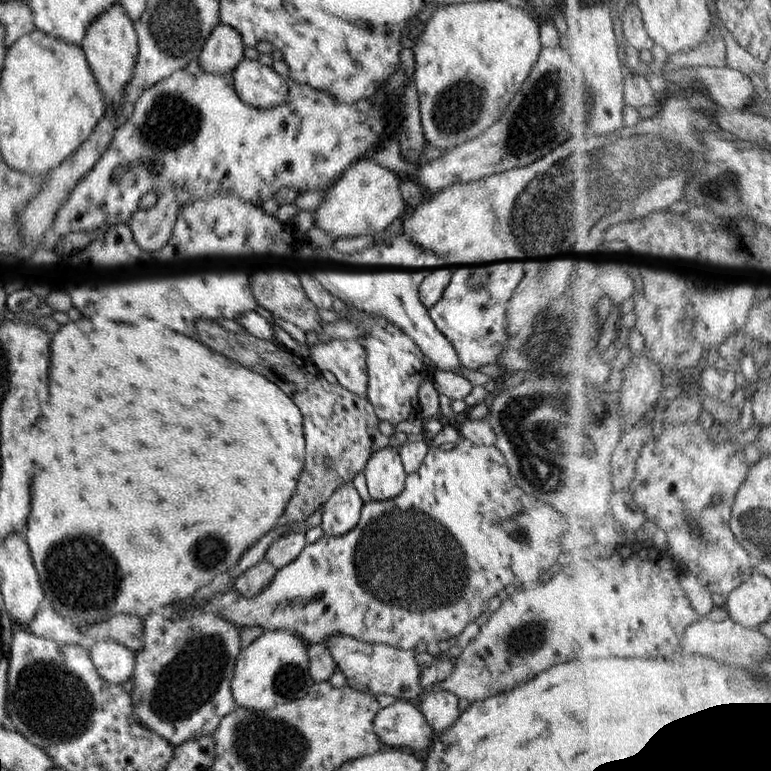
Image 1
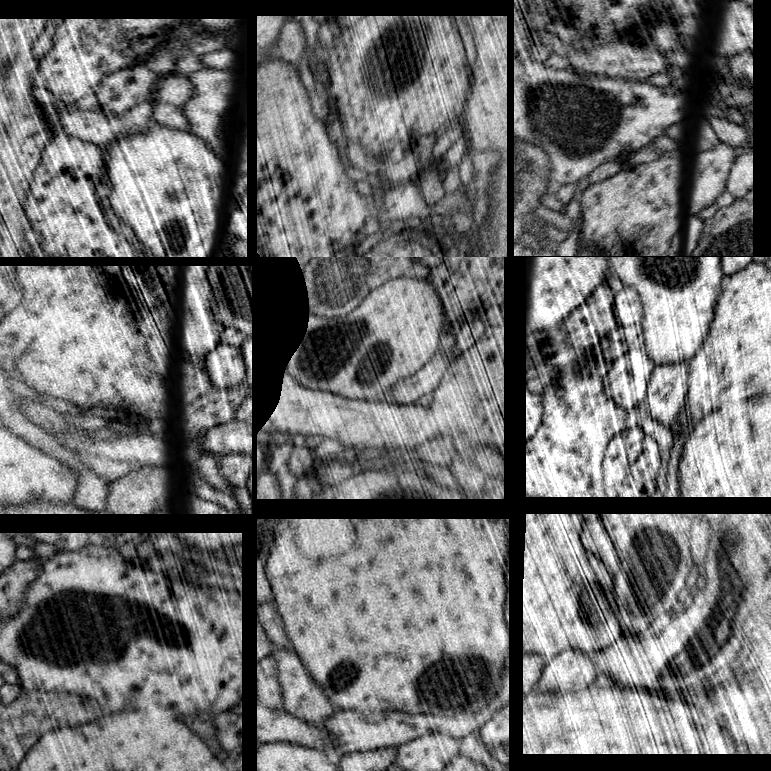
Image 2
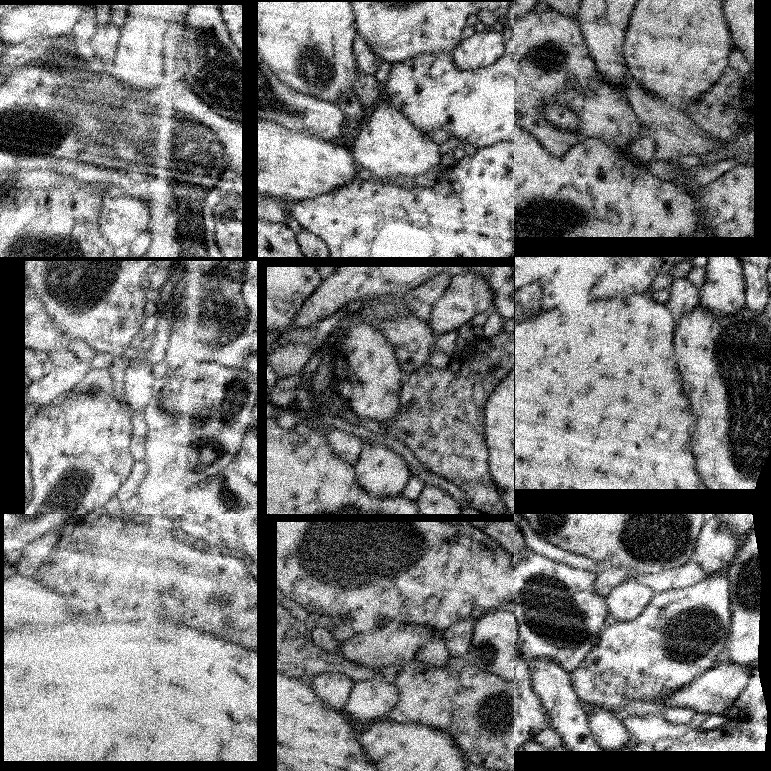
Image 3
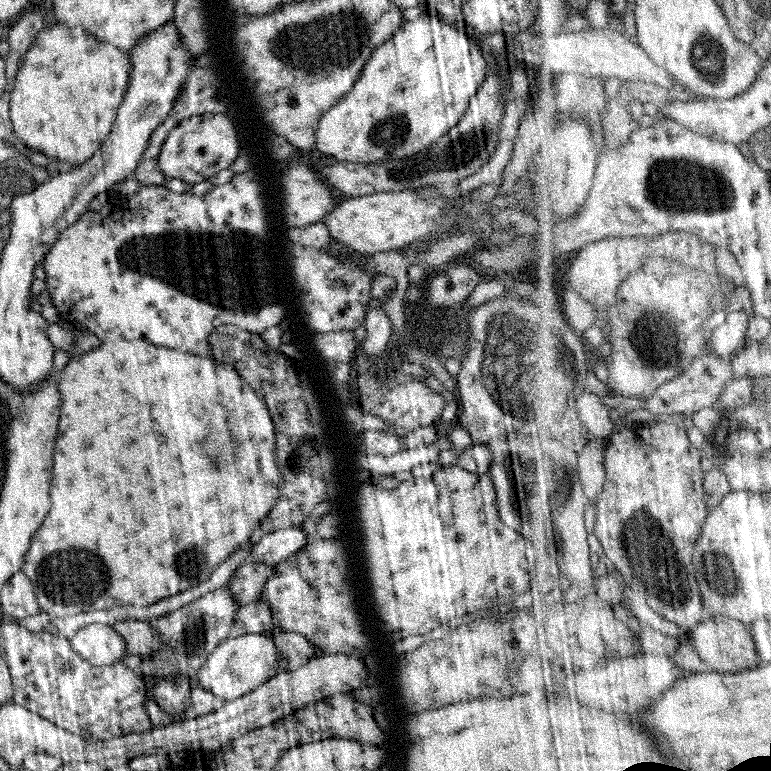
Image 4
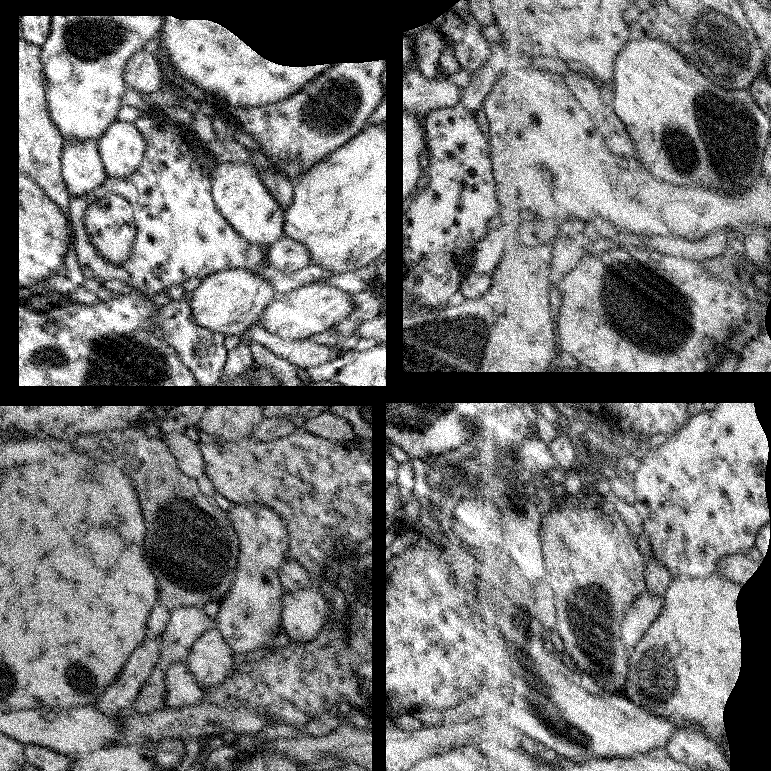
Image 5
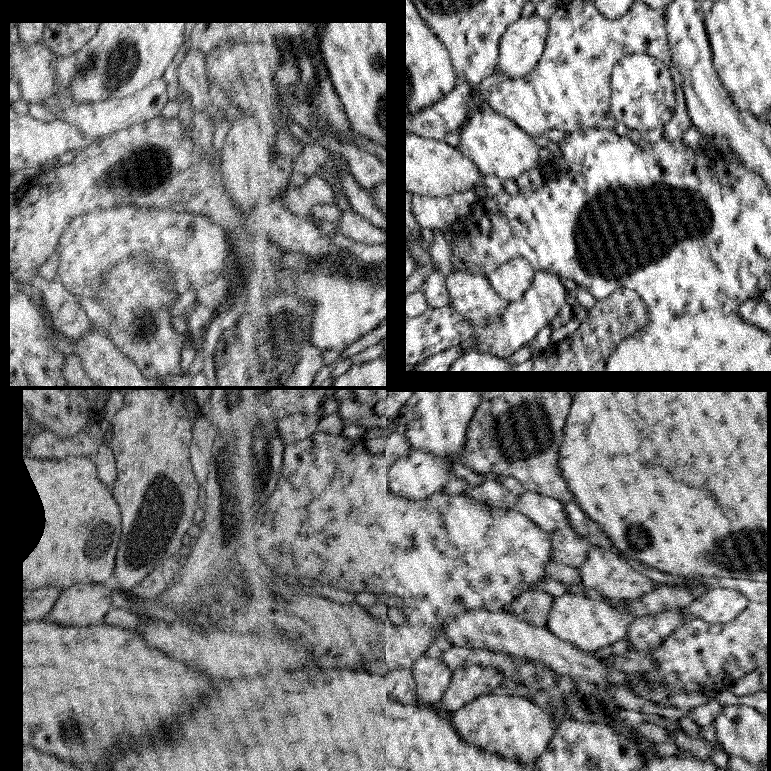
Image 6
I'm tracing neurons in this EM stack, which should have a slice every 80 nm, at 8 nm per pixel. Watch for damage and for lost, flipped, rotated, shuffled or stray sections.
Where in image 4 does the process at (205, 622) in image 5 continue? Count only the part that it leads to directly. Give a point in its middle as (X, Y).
(275, 547)

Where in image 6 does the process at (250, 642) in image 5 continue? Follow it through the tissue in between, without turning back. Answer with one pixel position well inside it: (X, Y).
(437, 413)

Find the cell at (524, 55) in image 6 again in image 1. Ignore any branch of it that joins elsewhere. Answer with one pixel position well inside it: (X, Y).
(256, 84)

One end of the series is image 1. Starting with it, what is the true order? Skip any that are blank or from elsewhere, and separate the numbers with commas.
1, 3, 4, 6, 2, 5

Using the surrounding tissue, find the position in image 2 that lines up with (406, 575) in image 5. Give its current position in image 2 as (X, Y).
(83, 287)

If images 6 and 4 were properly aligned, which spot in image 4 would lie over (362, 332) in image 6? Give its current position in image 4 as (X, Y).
(429, 348)

